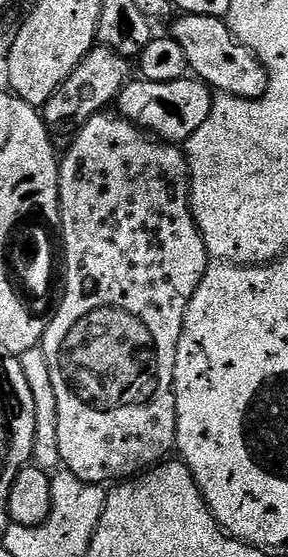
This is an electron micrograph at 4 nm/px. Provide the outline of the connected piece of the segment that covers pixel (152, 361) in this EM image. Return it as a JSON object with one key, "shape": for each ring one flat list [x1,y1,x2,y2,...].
{"shape":[[103,111,88,119,88,123,84,123,84,127,74,134,67,145,70,146,67,147,66,154,61,154,58,166,58,202,62,212,62,248,66,262,64,288,62,300,57,304,56,315,48,331,42,336,40,347,44,351,44,359,48,359,52,391,56,391,56,435,60,439,62,465,81,481,88,482,91,487,98,487,105,481,118,483,123,479,133,478,165,462,175,452,178,443,174,398,176,351,188,303,192,303,192,295,196,295,196,287,200,287,200,279,204,279,212,258,198,230,194,212,190,209,190,168,185,152,177,144,158,140,117,112]]}

